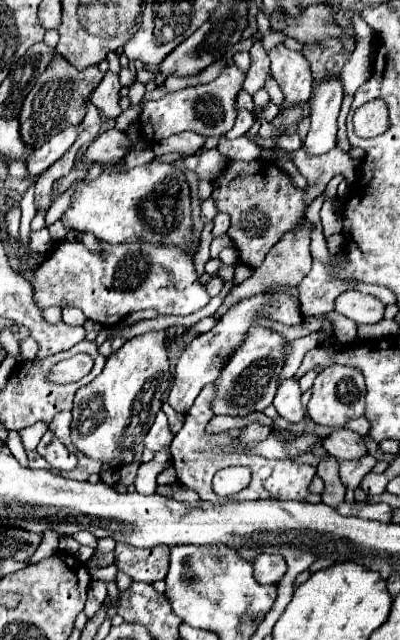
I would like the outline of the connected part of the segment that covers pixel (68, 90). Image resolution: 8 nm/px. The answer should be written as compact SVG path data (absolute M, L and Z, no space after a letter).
M54 53L50 65L38 77L36 85L24 99L24 105L22 105L22 111L18 117L20 133L22 133L22 139L26 141L26 145L38 147L38 145L46 143L50 137L54 137L56 133L60 133L62 129L82 123L82 119L86 115L86 103L90 101L90 95L102 81L102 77L104 77L104 73L98 67L92 65L92 67L86 67L84 71L78 71L62 55Z

